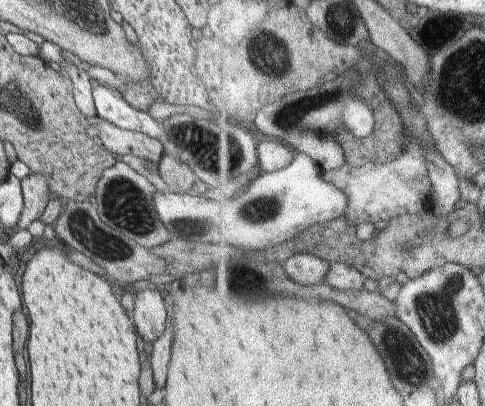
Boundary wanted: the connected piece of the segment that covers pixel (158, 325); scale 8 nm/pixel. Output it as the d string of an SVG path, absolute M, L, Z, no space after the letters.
M157 286L145 291L137 291L135 294L135 307L132 320L137 334L152 345L165 333L167 325L167 312L164 296Z

